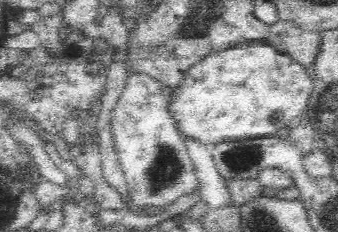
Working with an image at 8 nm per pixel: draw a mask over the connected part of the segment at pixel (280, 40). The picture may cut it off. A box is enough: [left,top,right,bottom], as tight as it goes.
[266,20,322,76]

